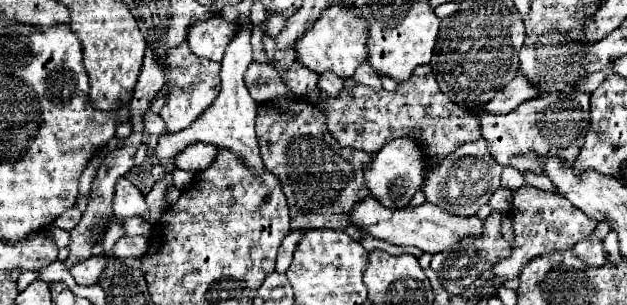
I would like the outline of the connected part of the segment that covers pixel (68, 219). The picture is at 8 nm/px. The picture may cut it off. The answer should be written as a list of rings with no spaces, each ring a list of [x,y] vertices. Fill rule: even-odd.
[[[71,207],[71,209],[67,209],[67,211],[55,221],[55,227],[71,231],[71,229],[79,223],[79,219],[81,219],[81,211],[79,211],[77,207]]]

